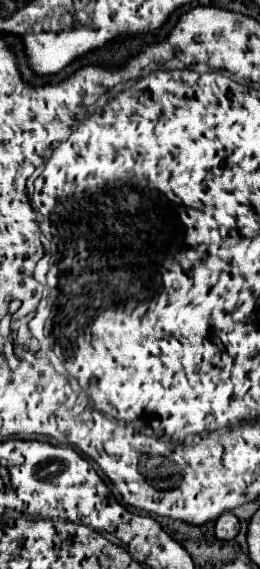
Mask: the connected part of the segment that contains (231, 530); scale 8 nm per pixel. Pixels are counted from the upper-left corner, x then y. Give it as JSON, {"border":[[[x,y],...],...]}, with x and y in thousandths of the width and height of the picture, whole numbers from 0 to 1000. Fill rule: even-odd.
{"border":[[[865,900],[865,907],[842,907],[827,917],[827,942],[842,949],[896,949],[919,935],[919,914],[896,900]]]}

